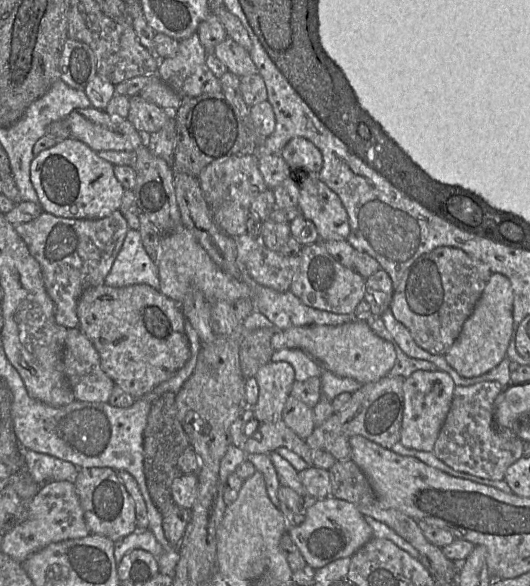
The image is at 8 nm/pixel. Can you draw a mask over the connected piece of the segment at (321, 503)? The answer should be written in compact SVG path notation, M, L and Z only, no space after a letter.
M332 496L310 501L305 520L302 524L290 528L288 533L307 565L315 570L335 560L352 557L374 538L372 528L357 507L348 501Z

